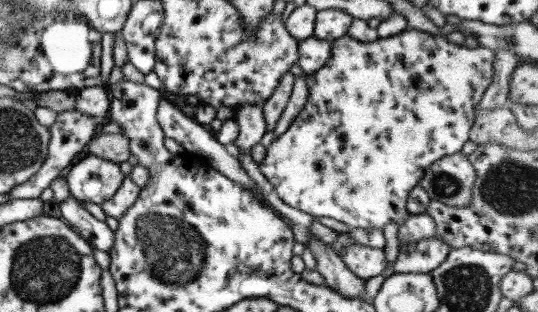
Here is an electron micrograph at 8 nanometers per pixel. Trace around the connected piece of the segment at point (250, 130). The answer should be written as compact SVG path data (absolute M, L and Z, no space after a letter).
M259 106L240 107L231 119L238 123L238 135L229 149L235 155L242 150L250 153L251 146L259 143L266 132L266 124Z

